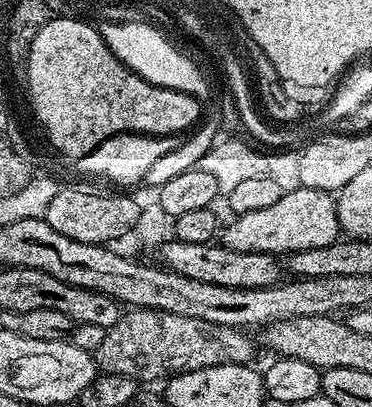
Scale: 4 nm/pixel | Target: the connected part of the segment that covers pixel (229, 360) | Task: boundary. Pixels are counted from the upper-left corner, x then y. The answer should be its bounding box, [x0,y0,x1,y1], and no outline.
[95,308,253,382]

